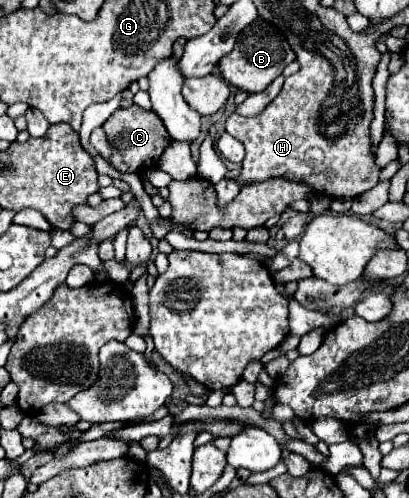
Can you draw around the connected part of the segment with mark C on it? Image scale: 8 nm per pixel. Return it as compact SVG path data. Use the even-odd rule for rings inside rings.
M129 106L119 108L111 114L111 118L103 124L103 130L107 134L107 142L111 146L111 158L109 164L117 172L141 172L145 168L153 168L159 162L159 156L169 146L171 136L165 132L165 126L161 124L161 118L155 112L147 112L141 106Z

